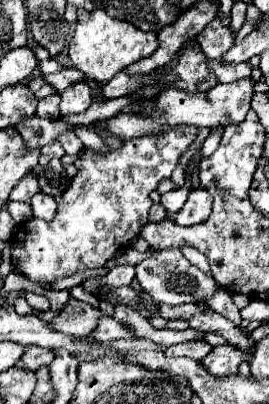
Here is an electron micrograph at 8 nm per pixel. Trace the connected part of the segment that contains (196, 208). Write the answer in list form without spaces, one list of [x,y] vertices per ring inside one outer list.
[[[192,190],[184,206],[176,212],[174,222],[178,226],[192,226],[204,222],[212,212],[212,194],[204,190]]]

